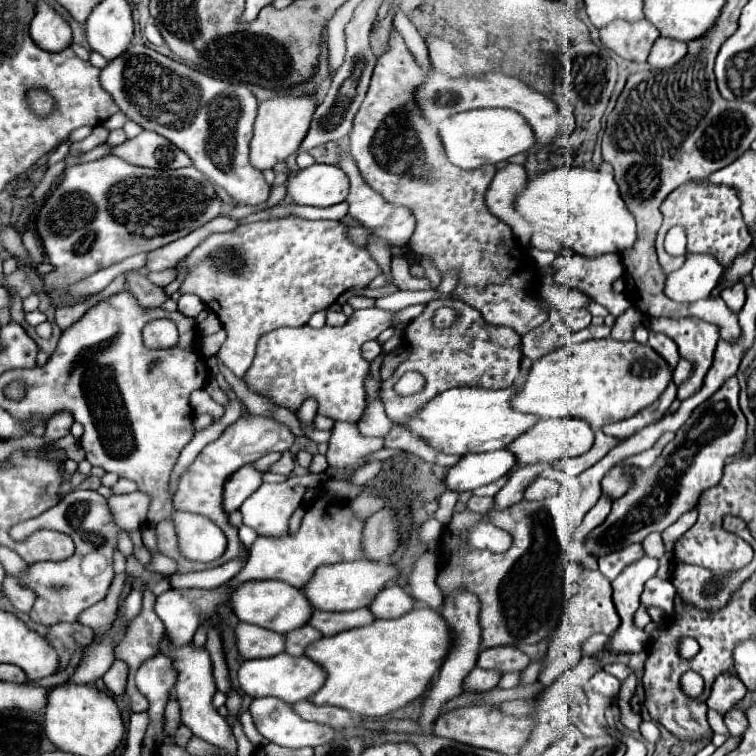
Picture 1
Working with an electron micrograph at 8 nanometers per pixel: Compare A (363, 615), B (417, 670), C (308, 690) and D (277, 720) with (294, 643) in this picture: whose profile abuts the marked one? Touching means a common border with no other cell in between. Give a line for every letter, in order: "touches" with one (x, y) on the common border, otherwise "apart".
A: touches (316, 628)
B: touches (311, 643)
C: touches (293, 655)
D: apart

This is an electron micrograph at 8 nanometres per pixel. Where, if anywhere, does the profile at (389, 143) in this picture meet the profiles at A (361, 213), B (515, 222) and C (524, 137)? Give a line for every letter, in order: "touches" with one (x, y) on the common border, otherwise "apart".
A: touches (381, 195)
B: touches (498, 217)
C: touches (470, 169)

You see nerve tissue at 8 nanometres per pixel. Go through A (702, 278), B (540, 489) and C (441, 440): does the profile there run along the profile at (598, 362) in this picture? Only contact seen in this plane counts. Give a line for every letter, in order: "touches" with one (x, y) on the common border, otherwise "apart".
A: apart
B: apart
C: touches (517, 409)

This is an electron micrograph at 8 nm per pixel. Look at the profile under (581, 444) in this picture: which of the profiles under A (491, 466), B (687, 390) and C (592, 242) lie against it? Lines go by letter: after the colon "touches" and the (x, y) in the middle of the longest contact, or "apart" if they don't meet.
A: touches (513, 455)
B: apart
C: apart

